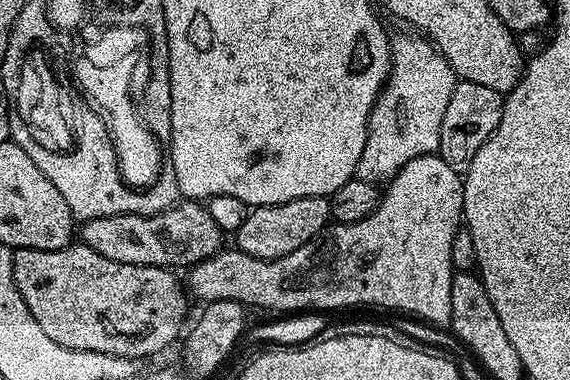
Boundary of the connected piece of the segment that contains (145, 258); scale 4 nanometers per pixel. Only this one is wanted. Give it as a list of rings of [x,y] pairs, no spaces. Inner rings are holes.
[[[180,201],[168,211],[156,215],[110,215],[88,219],[82,224],[81,235],[82,231],[82,246],[93,249],[93,253],[101,253],[101,257],[109,257],[109,261],[168,269],[190,269],[196,263],[213,257],[224,246],[225,239],[225,232],[219,228],[217,221],[213,221],[213,217],[209,217],[206,206],[199,201]]]

